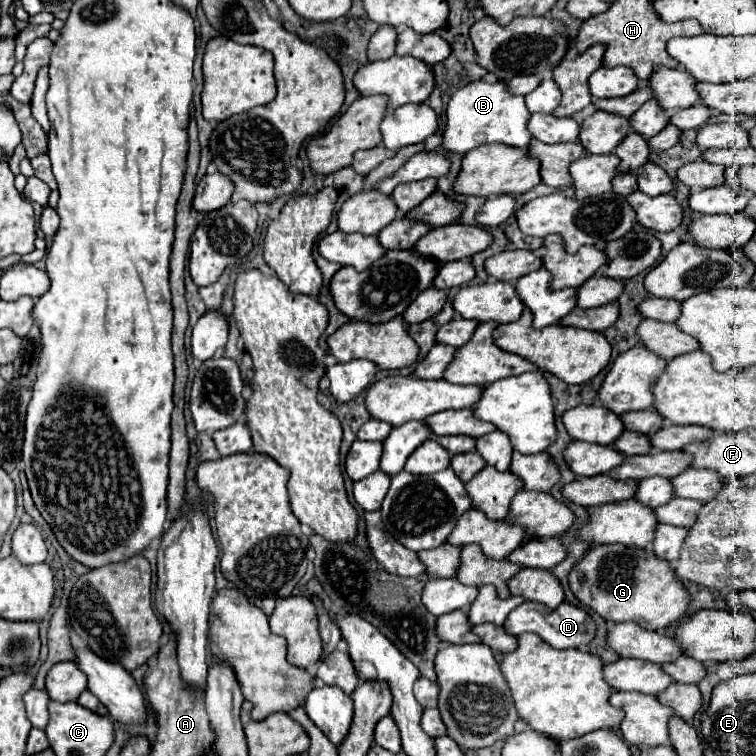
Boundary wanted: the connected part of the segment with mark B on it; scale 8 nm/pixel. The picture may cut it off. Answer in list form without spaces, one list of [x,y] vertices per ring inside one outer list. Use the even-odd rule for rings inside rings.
[[[476,80],[472,84],[466,84],[450,98],[446,116],[448,116],[448,120],[446,120],[442,146],[448,152],[466,154],[472,148],[476,148],[480,144],[490,144],[490,142],[502,142],[508,146],[526,148],[532,140],[532,134],[528,132],[530,112],[526,108],[524,96],[508,92],[506,80],[504,82],[498,80],[494,84]]]

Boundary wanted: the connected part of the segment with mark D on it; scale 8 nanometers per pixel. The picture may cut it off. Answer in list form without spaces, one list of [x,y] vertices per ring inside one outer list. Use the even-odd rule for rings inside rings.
[[[524,602],[518,608],[514,608],[512,614],[506,618],[504,630],[508,634],[512,634],[512,636],[520,636],[524,632],[538,634],[542,640],[546,640],[554,648],[580,648],[580,650],[588,650],[590,642],[596,636],[596,622],[592,620],[592,616],[584,608],[568,604],[568,602],[562,602],[554,610],[544,608],[544,604]]]

